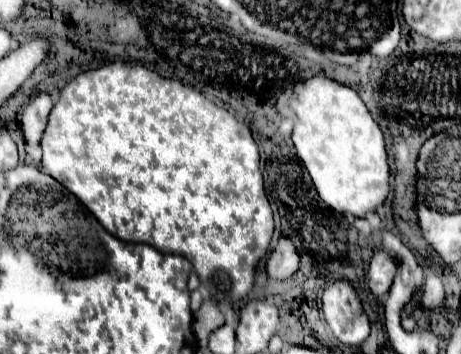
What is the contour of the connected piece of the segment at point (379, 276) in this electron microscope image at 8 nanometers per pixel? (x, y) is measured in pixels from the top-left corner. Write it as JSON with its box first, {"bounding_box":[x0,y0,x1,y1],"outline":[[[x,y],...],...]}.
{"bounding_box":[366,249,396,301],"outline":[[[382,249],[376,251],[372,261],[370,261],[370,269],[366,273],[366,285],[378,301],[388,291],[388,287],[392,285],[394,273],[396,273],[396,263]]]}

